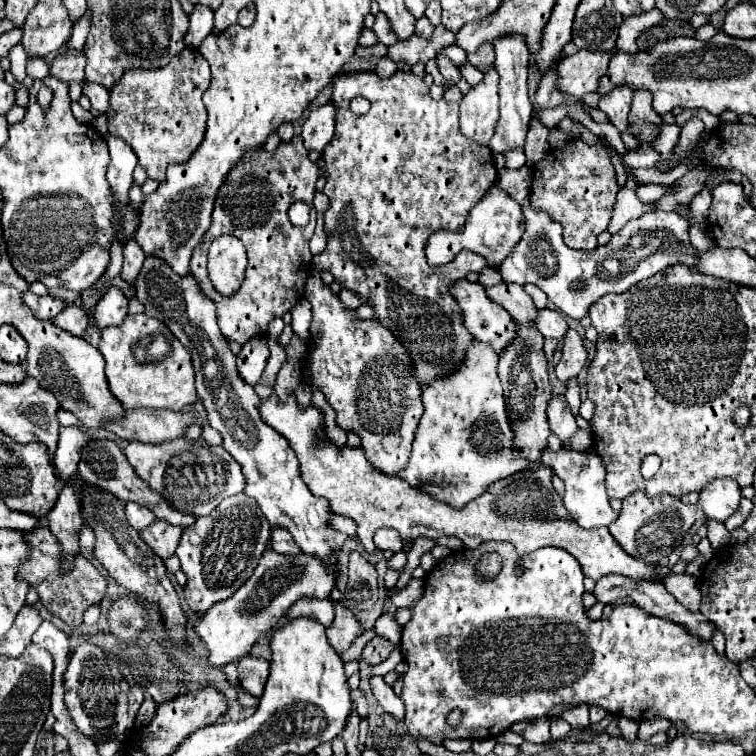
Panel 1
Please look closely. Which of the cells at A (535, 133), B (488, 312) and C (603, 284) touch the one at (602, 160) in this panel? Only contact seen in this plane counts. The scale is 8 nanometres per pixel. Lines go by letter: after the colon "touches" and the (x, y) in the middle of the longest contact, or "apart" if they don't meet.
A: touches (542, 157)
B: apart
C: touches (562, 229)

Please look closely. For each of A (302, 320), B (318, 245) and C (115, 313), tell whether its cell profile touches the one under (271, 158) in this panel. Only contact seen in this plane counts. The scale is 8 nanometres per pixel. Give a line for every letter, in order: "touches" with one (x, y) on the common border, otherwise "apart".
A: touches (296, 304)
B: touches (312, 235)
C: apart

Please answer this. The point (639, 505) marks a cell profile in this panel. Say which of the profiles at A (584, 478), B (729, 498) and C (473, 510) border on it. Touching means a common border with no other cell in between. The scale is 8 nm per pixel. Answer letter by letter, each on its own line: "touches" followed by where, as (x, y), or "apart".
A: touches (613, 521)
B: touches (707, 516)
C: touches (624, 551)

